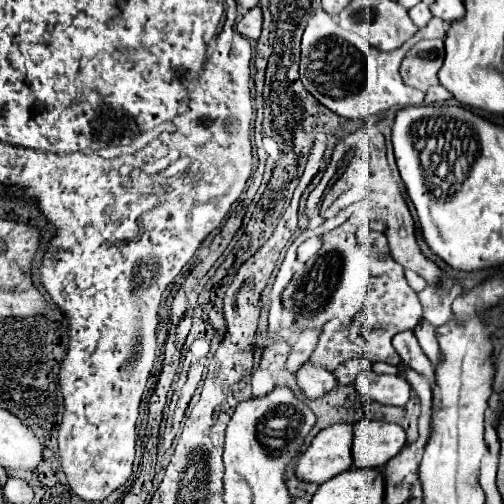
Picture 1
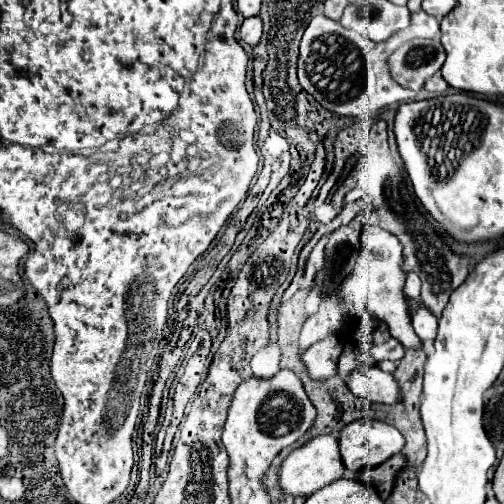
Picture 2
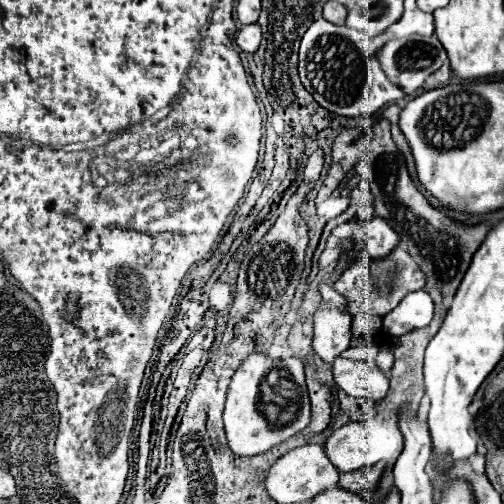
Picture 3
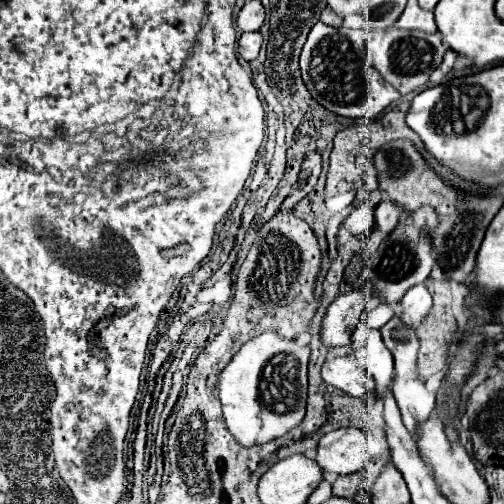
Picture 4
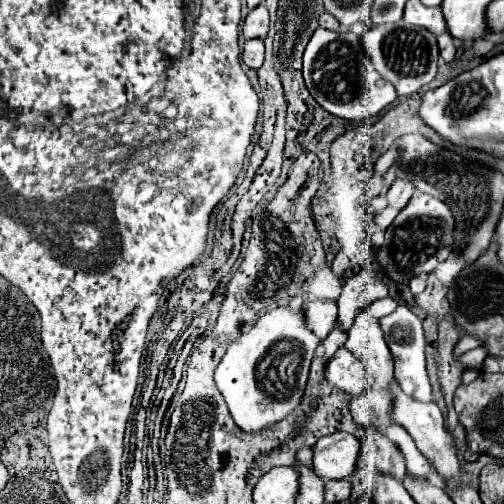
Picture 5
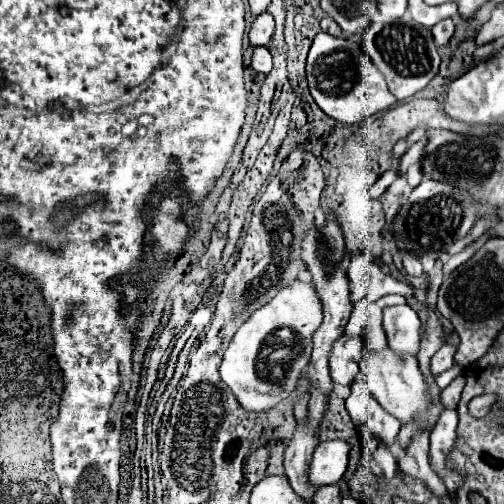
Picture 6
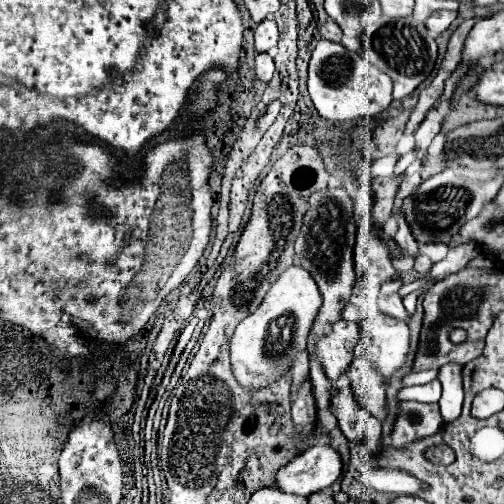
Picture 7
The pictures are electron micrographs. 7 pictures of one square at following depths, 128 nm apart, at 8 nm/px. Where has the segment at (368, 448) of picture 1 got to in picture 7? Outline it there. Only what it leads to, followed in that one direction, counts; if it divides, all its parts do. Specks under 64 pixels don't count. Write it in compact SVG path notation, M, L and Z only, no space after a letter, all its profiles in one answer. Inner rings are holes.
M316 444L278 470L276 486L284 492L310 496L330 488L342 474L340 454L330 444Z

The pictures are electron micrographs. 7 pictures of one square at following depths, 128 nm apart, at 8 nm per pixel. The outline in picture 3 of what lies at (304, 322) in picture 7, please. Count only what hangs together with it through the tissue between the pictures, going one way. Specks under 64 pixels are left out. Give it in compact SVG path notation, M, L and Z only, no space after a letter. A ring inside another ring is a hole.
M252 354L236 370L224 408L228 446L236 456L264 454L290 436L302 432L310 422L310 398L304 382L304 364L298 358L270 360Z

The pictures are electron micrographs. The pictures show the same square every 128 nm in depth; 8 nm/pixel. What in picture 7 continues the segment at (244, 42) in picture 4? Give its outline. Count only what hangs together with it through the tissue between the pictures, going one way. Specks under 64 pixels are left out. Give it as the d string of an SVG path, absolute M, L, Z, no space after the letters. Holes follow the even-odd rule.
M258 54L256 56L256 76L262 80L262 82L270 82L274 74L274 62L270 58L270 54Z

